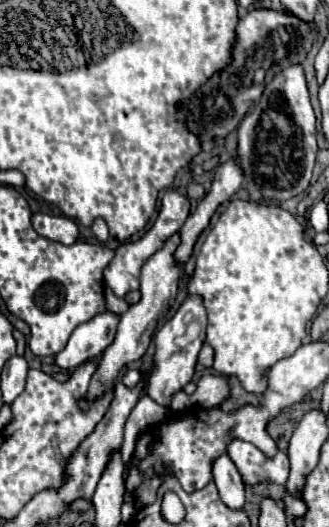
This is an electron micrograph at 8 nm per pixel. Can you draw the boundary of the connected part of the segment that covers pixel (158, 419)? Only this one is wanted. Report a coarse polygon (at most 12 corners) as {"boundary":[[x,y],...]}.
{"boundary":[[143,395],[125,423],[121,447],[124,479],[135,437],[169,417],[169,411]]}

